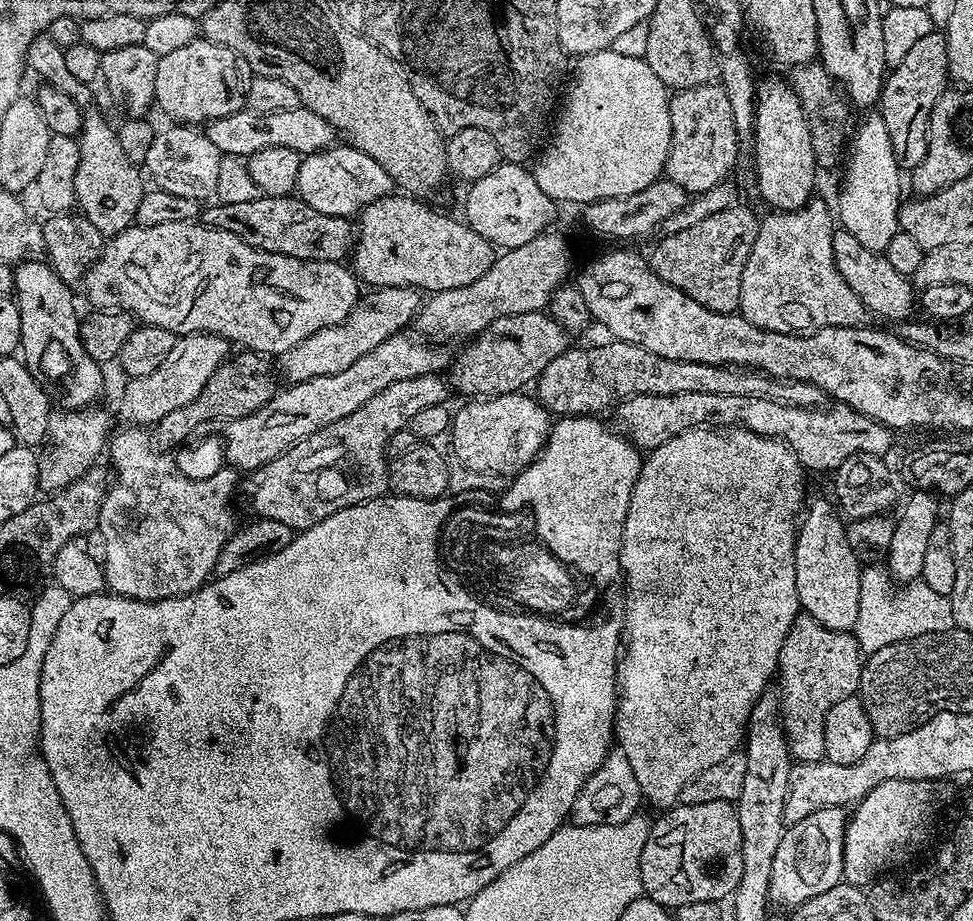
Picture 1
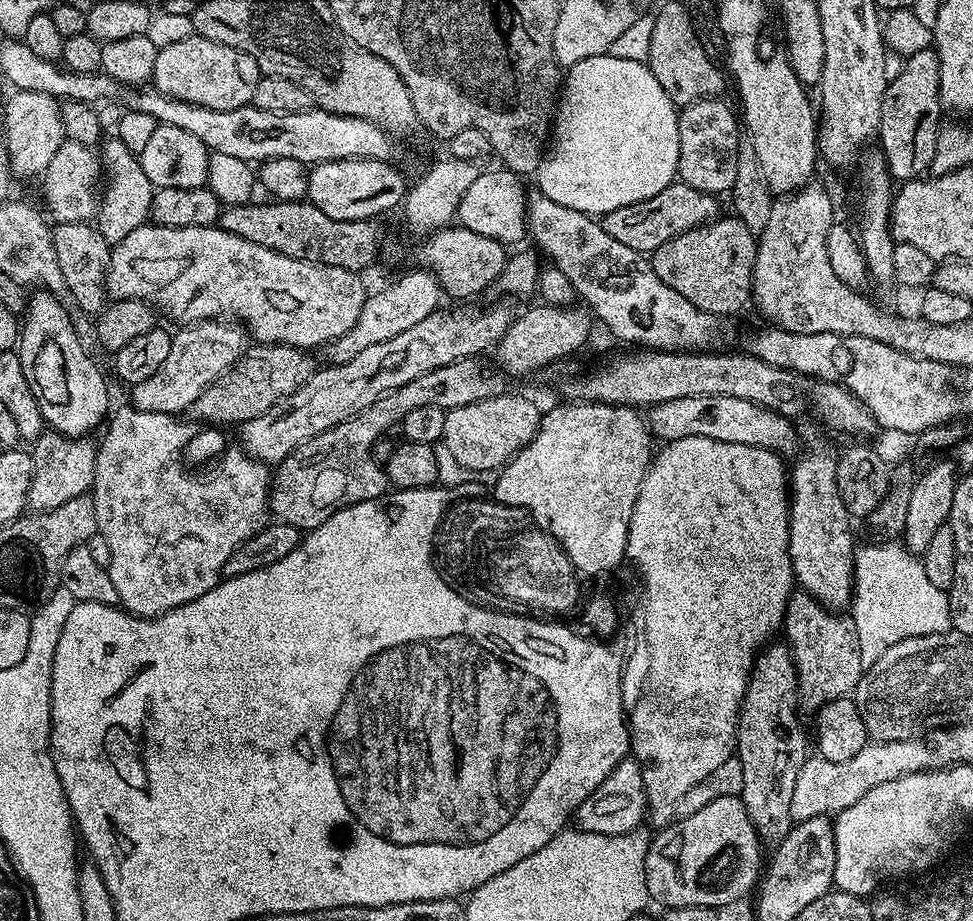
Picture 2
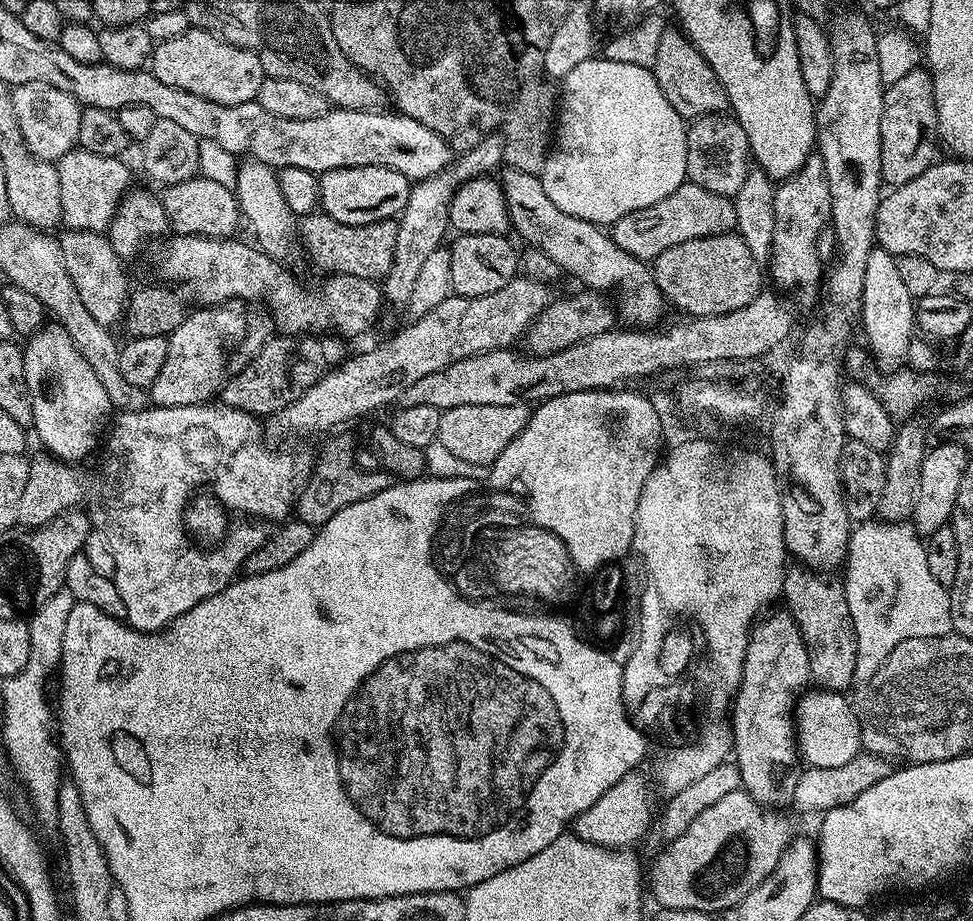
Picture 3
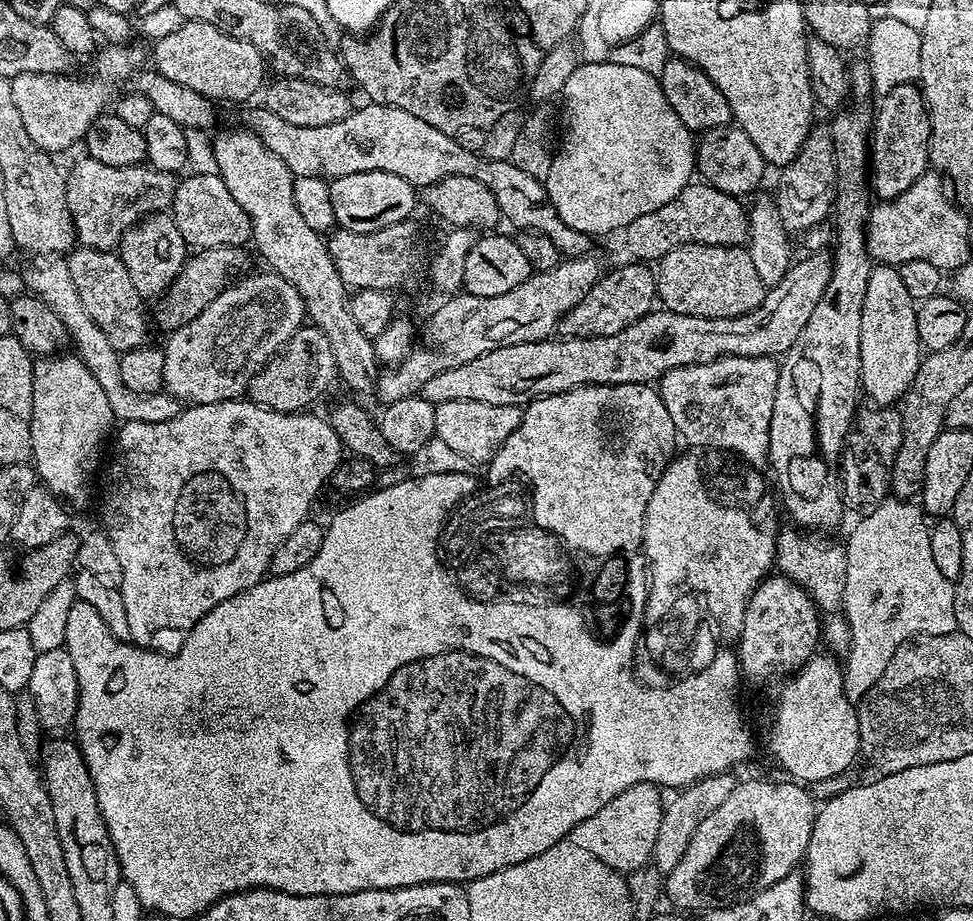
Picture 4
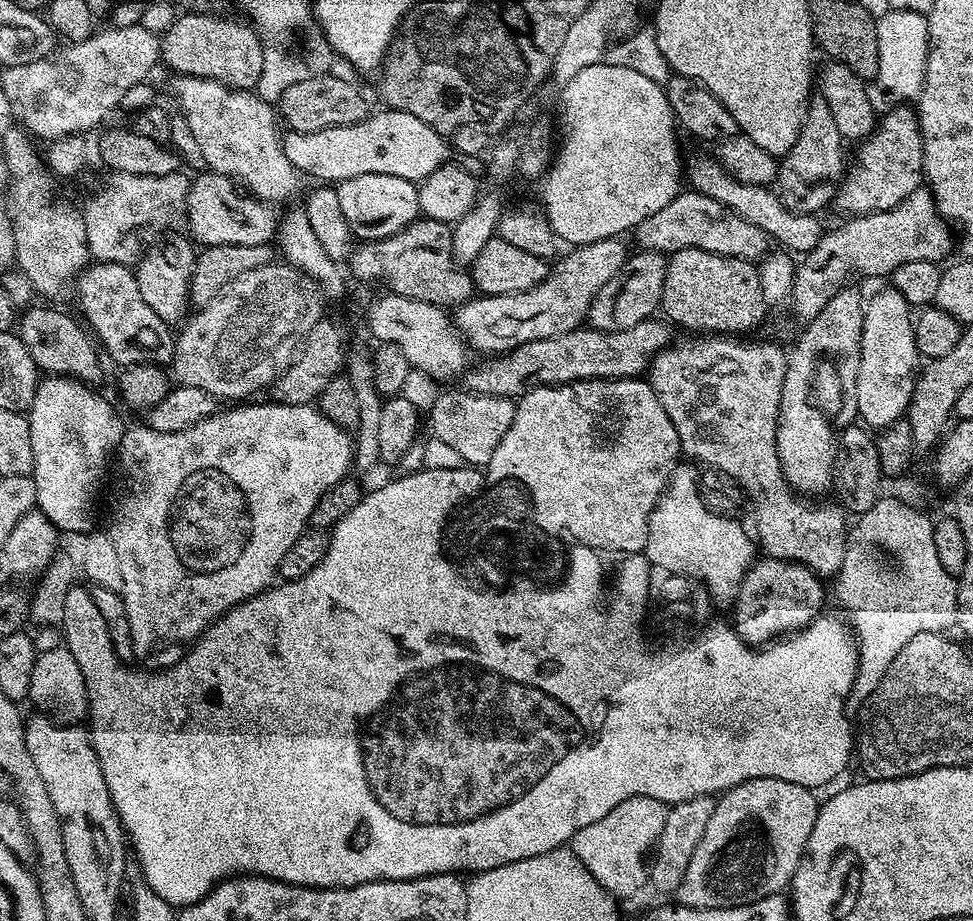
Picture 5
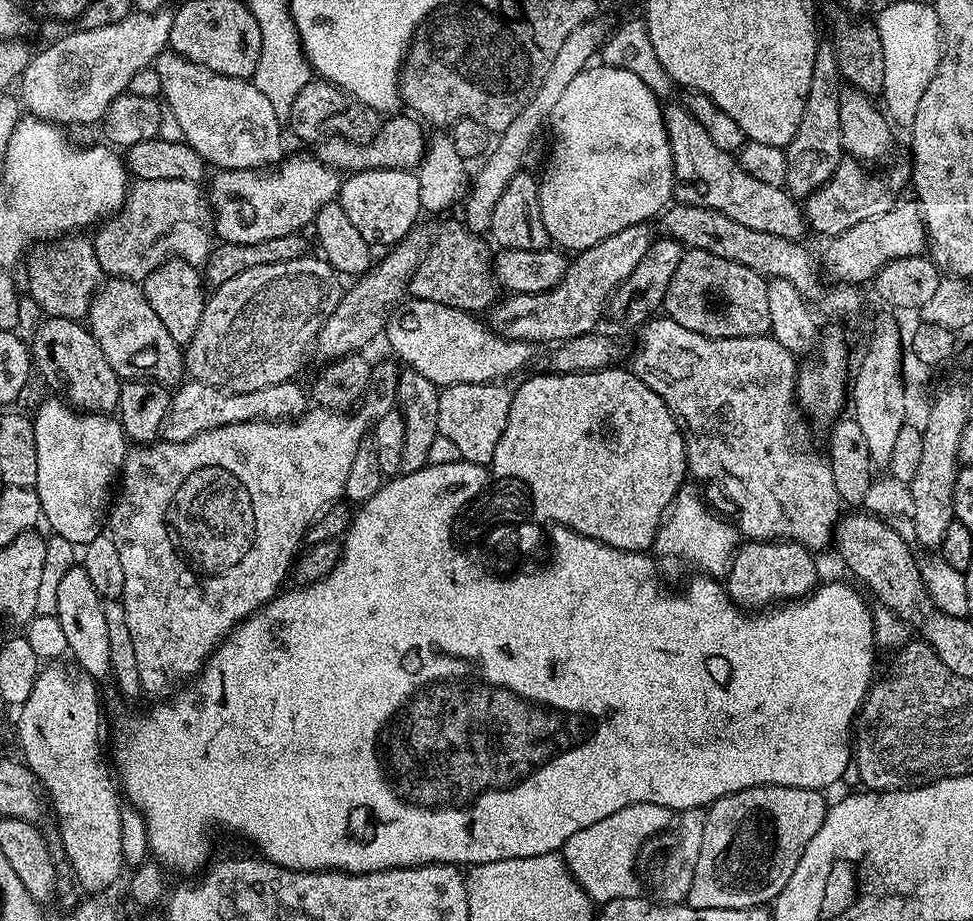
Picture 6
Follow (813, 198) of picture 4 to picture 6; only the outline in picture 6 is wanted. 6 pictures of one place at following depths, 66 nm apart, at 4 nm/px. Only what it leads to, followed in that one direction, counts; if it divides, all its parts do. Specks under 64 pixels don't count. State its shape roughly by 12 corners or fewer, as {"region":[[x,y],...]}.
{"region":[[835,47],[814,58],[784,188],[807,198],[845,155]]}

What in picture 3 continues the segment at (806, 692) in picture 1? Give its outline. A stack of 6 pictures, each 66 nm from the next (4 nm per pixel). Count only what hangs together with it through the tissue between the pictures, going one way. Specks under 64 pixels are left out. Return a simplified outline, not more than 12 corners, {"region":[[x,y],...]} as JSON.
{"region":[[807,566],[784,574],[821,689],[854,681],[856,635],[843,583]]}

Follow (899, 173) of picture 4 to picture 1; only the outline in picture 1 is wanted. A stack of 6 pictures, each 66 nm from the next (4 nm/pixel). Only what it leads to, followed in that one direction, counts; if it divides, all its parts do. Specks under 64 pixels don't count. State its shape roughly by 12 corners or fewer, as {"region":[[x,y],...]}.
{"region":[[933,30],[887,73],[878,111],[905,169],[926,158],[930,114],[949,87]]}

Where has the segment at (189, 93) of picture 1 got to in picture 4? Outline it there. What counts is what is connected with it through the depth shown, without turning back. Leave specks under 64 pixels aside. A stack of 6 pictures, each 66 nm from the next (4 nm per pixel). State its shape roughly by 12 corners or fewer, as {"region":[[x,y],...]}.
{"region":[[186,20],[155,41],[155,71],[213,102],[265,83],[249,40]]}

